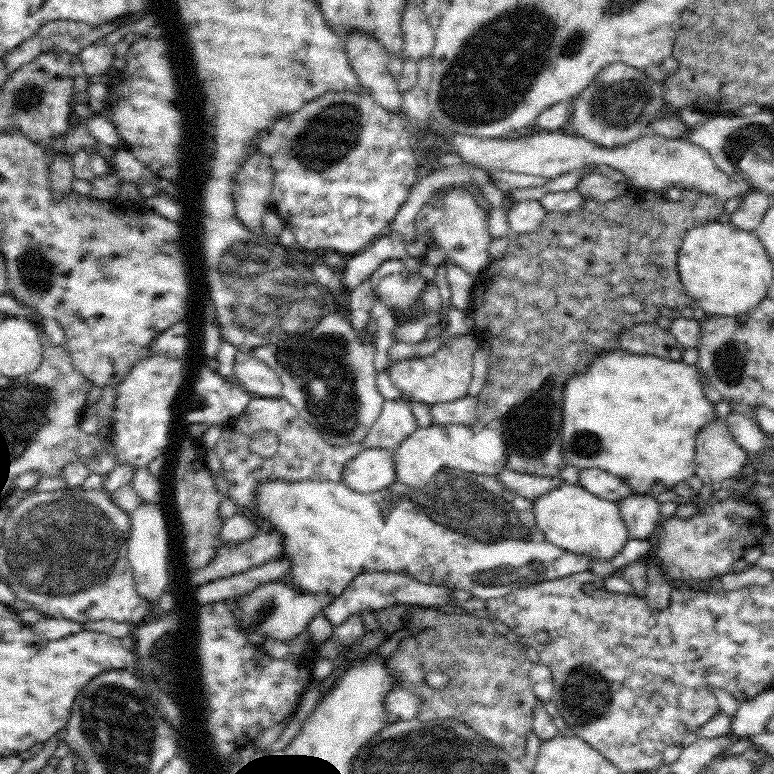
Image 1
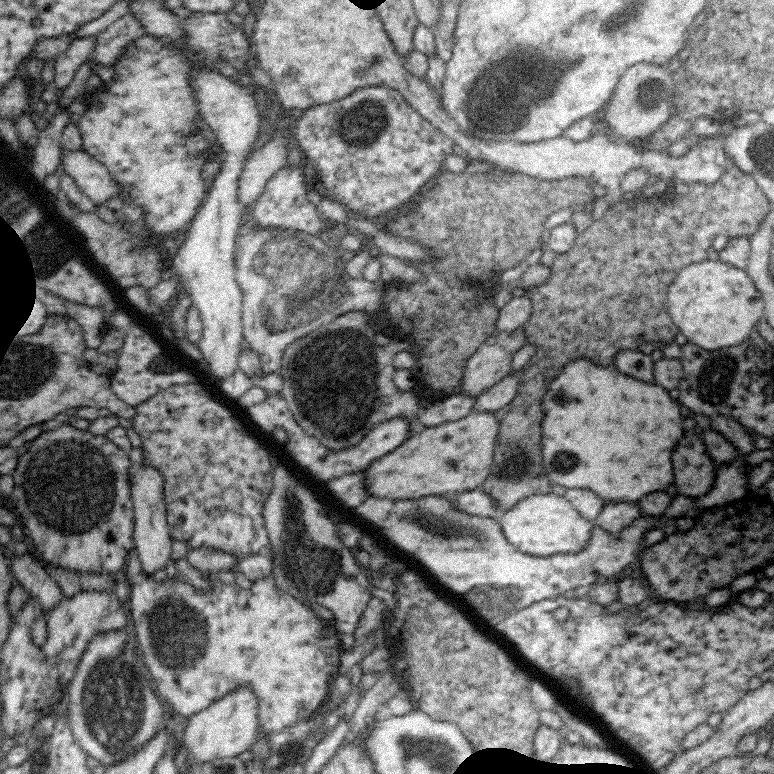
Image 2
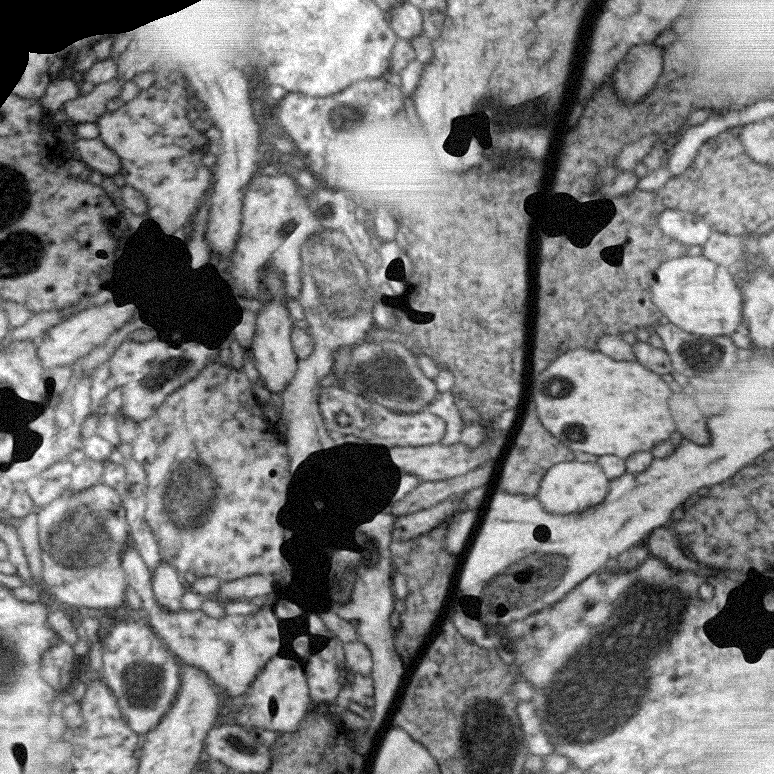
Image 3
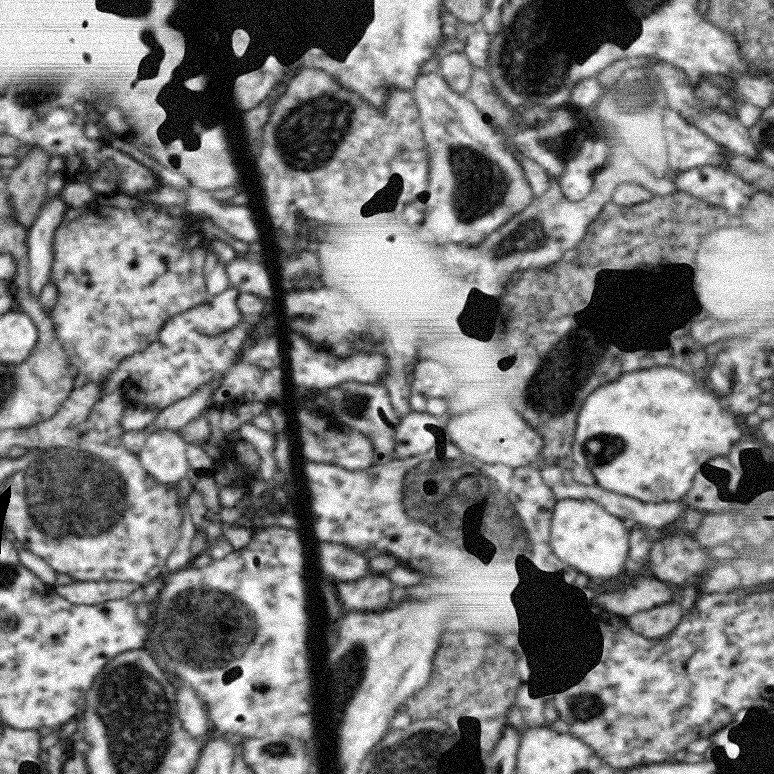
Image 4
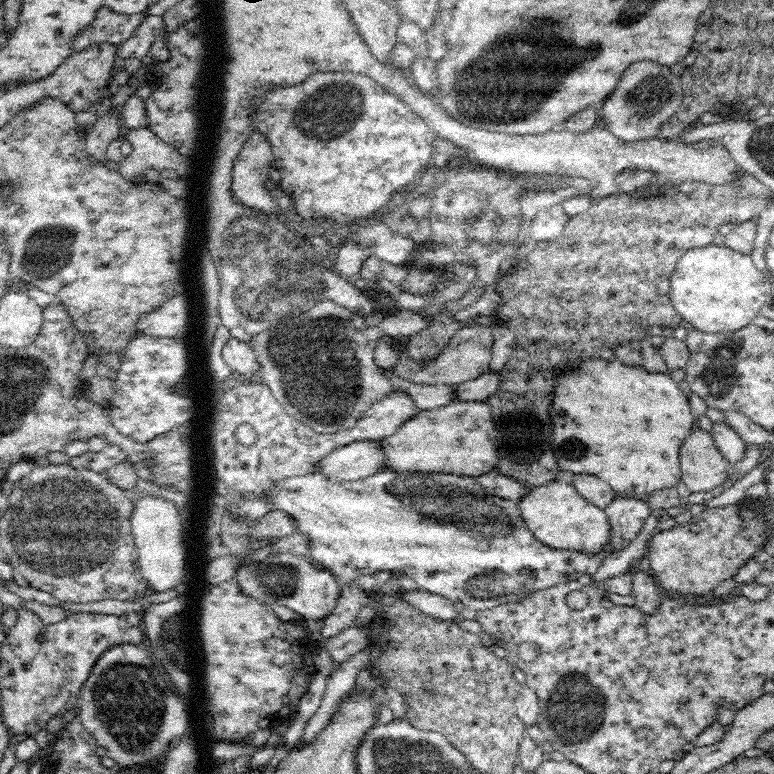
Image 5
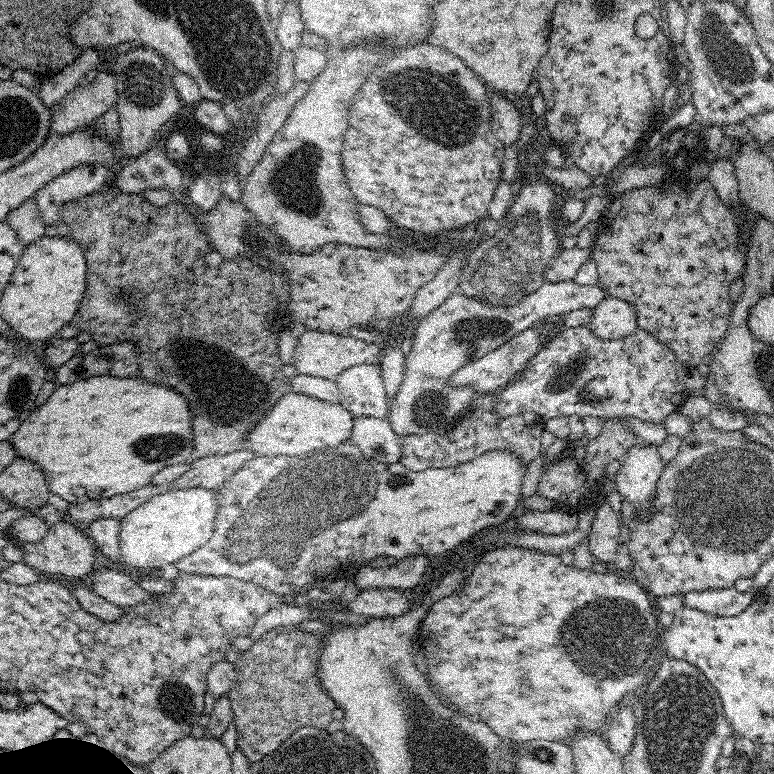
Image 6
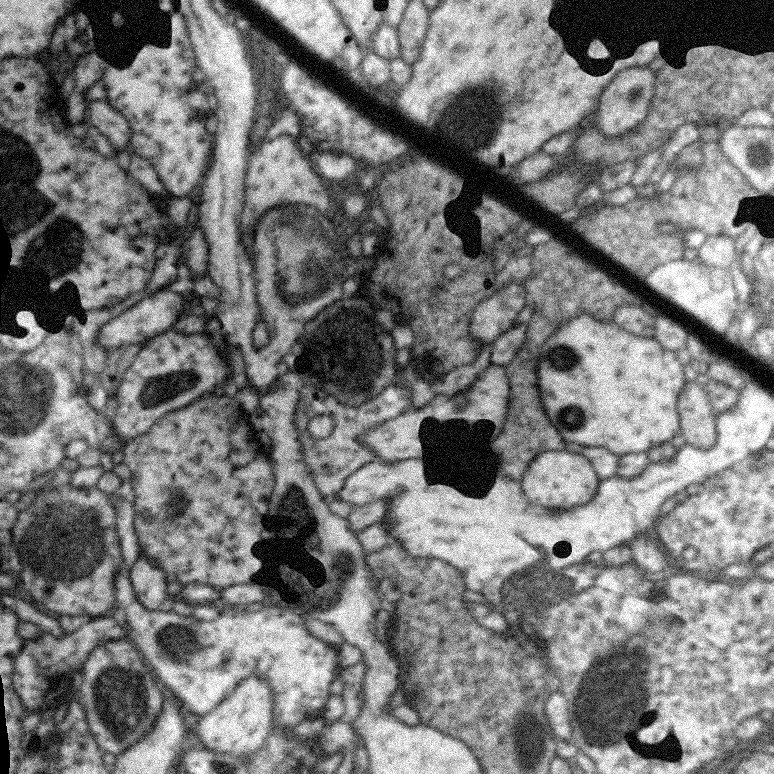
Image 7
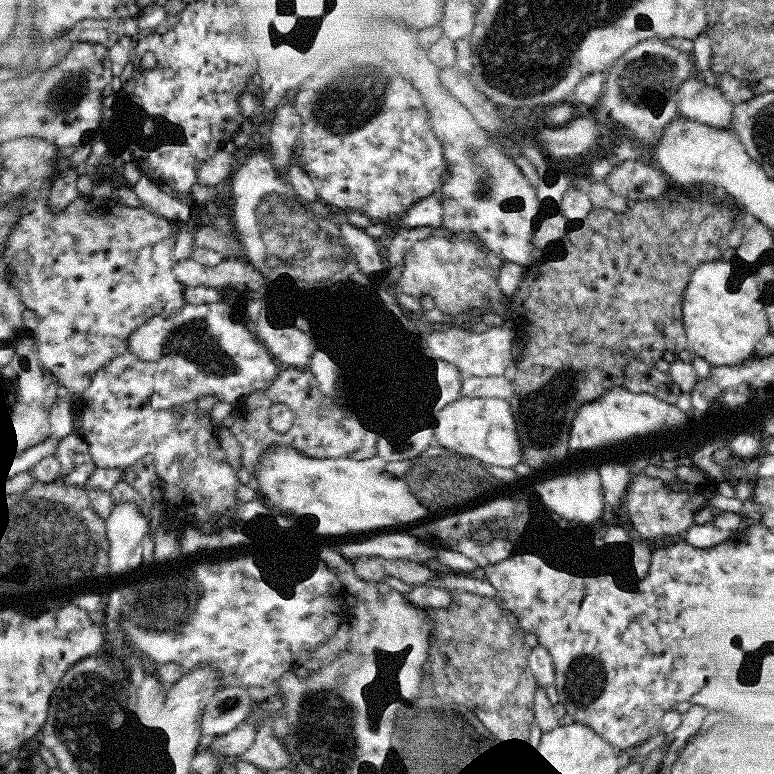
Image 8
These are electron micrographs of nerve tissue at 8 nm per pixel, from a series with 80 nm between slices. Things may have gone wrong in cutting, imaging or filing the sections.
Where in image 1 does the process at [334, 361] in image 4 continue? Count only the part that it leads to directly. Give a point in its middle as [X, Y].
[253, 373]

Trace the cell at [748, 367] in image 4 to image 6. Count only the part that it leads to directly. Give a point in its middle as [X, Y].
[2, 370]

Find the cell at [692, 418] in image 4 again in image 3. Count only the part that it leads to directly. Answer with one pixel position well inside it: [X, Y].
[597, 405]

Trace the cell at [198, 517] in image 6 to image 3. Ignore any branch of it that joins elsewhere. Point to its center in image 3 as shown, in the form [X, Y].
[569, 486]

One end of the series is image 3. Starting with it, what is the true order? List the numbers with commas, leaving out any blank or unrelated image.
3, 7, 2, 5, 1, 8, 6, 4

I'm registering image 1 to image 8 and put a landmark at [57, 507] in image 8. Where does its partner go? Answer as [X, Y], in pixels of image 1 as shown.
[83, 501]

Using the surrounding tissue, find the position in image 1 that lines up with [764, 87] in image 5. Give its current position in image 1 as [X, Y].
[746, 89]

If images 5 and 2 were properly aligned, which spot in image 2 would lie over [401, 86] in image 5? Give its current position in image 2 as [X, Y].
[422, 95]

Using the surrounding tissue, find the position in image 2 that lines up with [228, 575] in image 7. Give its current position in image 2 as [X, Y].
[227, 549]

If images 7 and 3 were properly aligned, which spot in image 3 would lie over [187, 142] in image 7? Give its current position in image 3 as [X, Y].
[187, 175]

